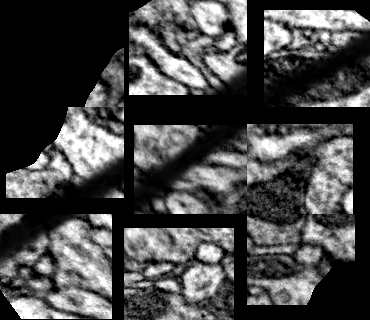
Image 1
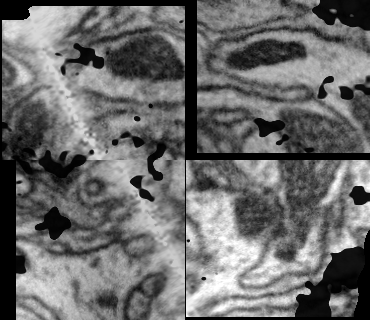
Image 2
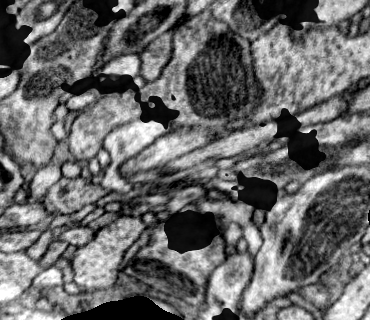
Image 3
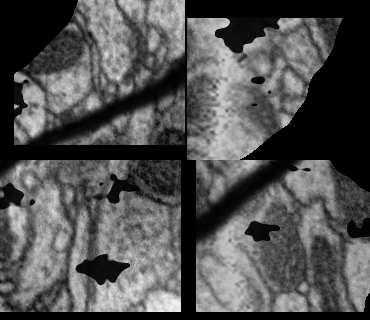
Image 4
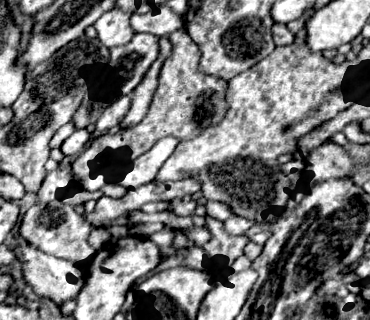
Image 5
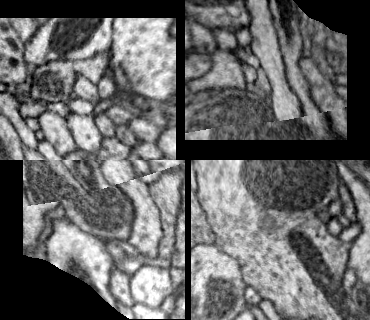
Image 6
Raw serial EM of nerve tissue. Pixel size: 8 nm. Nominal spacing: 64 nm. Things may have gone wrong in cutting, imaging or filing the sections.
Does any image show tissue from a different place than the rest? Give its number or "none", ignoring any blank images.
2

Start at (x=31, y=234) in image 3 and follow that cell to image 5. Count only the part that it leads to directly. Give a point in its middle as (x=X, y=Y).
(x=1, y=283)

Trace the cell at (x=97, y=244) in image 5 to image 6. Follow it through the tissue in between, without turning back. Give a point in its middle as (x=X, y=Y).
(x=106, y=85)

